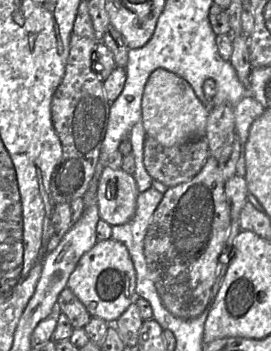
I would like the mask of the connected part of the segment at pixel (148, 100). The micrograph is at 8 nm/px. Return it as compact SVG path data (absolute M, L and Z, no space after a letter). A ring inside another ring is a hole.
M163 68L149 76L142 96L142 124L148 136L166 147L205 138L210 107L195 95L190 84L177 74Z

